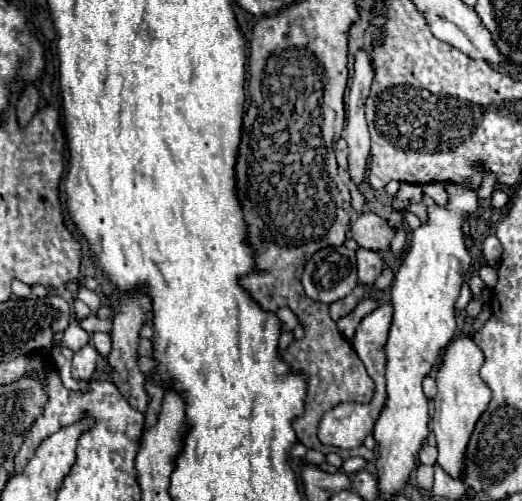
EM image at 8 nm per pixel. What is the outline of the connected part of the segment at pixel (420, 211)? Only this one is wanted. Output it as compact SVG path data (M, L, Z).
M424 195L424 199L420 201L420 203L416 203L416 205L410 205L410 207L406 207L408 211L412 211L422 223L426 223L428 221L428 207L432 207L434 205L434 201L430 199L430 197L426 197Z

